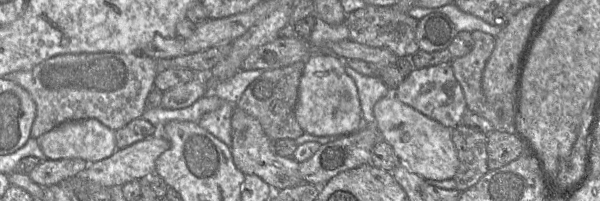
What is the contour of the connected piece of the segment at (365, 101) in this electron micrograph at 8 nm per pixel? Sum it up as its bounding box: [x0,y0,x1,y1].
[345,65,392,128]

